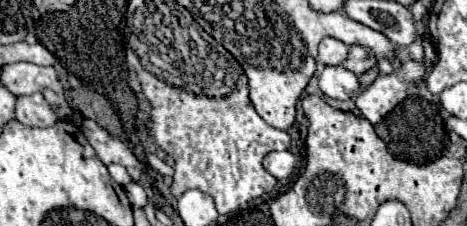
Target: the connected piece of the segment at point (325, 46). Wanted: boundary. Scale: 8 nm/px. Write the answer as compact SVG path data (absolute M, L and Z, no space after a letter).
M325 37L319 43L319 59L325 65L341 65L347 59L347 45L341 43L339 39Z

